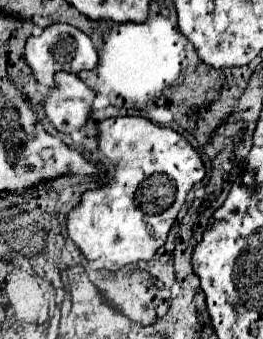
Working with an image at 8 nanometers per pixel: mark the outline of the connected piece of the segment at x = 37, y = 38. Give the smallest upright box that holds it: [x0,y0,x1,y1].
[25,23,97,87]

